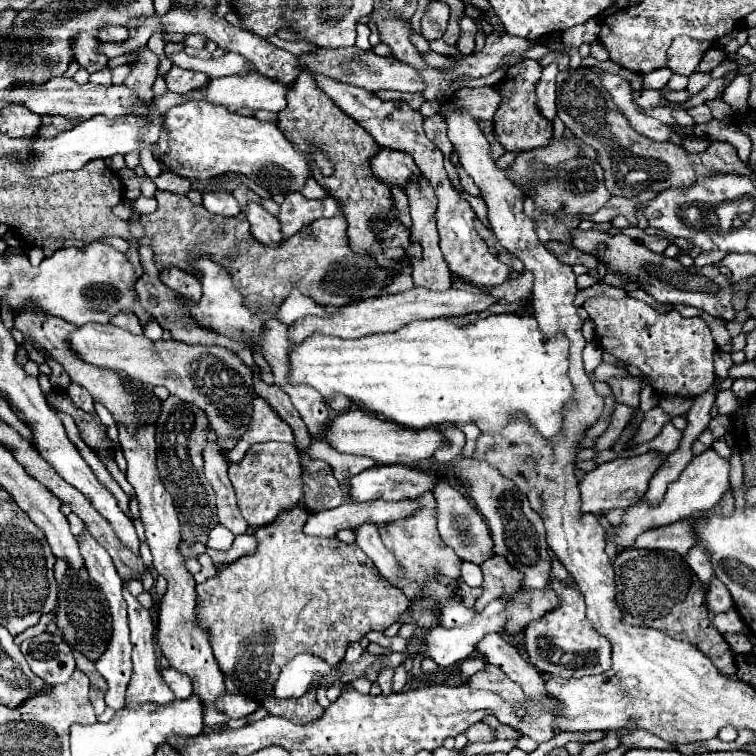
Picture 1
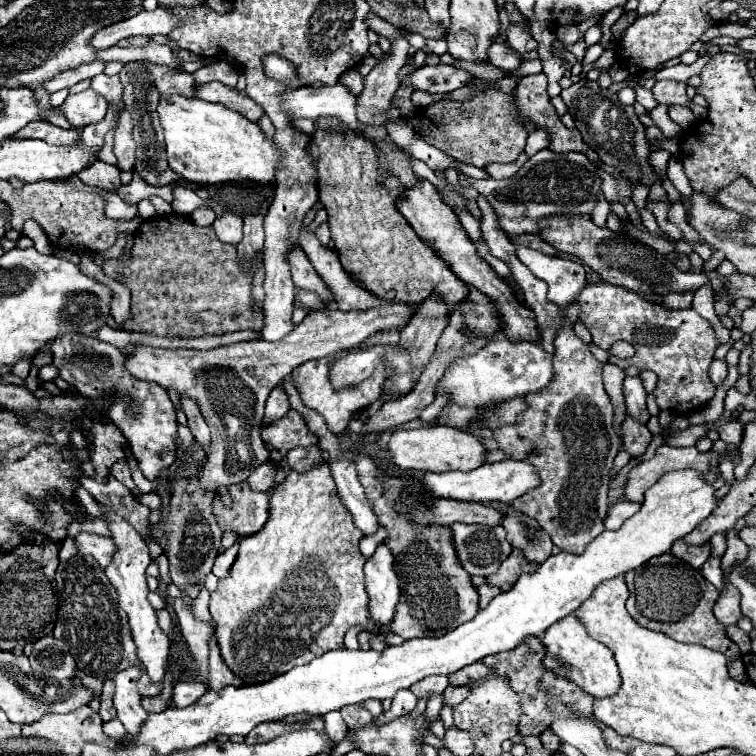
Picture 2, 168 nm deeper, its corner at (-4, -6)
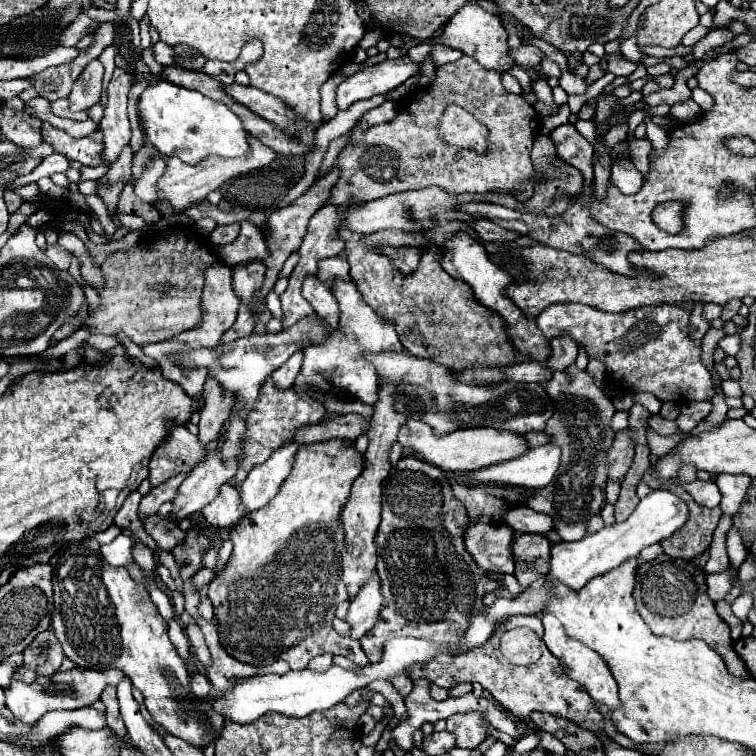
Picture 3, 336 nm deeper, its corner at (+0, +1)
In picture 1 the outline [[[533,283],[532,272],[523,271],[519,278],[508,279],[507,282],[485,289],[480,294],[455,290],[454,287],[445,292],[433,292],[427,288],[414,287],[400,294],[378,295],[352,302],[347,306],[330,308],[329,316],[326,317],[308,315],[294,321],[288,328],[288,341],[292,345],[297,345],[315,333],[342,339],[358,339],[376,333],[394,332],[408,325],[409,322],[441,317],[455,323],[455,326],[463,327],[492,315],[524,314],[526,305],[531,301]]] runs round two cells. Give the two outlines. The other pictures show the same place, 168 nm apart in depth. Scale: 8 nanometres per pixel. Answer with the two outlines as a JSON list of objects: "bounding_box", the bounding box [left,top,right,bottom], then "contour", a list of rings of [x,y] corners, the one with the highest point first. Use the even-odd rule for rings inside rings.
[{"bounding_box":[447,271,534,327],"contour":[[[523,271],[519,278],[514,280],[508,279],[507,282],[493,288],[485,289],[486,293],[496,298],[487,310],[480,313],[466,314],[465,316],[447,317],[455,326],[463,327],[472,324],[476,320],[488,318],[488,316],[497,314],[524,314],[525,307],[532,297],[534,277],[532,272]]]},{"bounding_box":[288,287,496,345],"contour":[[[414,287],[400,294],[378,295],[352,302],[347,306],[330,308],[329,316],[326,317],[308,315],[300,318],[289,325],[288,341],[292,345],[297,345],[315,333],[342,339],[358,339],[376,333],[394,332],[408,325],[409,322],[480,313],[492,306],[493,302],[496,302],[496,298],[490,296],[485,290],[480,294],[472,294],[465,290],[455,290],[454,287],[445,292],[433,292],[427,288]]]}]

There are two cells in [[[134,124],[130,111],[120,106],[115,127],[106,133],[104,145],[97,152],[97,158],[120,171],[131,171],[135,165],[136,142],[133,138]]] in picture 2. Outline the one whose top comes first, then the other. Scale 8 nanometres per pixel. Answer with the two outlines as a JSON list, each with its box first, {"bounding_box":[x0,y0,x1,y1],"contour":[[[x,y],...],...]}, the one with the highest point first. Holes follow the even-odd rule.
[{"bounding_box":[113,106,136,171],"contour":[[[120,106],[115,127],[113,127],[113,154],[118,159],[120,171],[131,171],[135,165],[136,142],[133,138],[134,124],[130,111]]]},{"bounding_box":[97,129,118,166],"contour":[[[113,129],[106,133],[104,145],[97,152],[97,158],[113,166],[117,166],[118,159],[113,154]]]}]

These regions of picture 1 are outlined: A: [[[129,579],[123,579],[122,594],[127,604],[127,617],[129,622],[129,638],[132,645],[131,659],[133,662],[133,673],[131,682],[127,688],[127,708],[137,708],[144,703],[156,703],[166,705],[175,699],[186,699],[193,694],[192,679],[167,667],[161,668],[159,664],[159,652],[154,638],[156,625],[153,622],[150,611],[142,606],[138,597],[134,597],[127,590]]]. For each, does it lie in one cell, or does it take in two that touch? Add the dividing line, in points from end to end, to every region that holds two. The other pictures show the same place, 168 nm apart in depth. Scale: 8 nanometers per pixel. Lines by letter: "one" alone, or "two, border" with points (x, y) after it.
A: two, border (161, 668), (161, 678), (175, 698)

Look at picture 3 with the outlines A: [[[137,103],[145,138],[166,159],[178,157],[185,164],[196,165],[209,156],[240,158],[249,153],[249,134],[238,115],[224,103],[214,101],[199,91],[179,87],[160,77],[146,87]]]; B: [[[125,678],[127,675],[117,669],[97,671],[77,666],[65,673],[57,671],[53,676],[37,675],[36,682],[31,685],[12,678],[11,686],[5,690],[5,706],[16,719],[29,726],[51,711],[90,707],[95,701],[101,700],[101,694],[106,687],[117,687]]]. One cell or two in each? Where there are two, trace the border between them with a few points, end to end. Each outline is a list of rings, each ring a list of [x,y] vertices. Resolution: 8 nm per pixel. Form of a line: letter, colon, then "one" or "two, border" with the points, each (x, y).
A: one
B: one

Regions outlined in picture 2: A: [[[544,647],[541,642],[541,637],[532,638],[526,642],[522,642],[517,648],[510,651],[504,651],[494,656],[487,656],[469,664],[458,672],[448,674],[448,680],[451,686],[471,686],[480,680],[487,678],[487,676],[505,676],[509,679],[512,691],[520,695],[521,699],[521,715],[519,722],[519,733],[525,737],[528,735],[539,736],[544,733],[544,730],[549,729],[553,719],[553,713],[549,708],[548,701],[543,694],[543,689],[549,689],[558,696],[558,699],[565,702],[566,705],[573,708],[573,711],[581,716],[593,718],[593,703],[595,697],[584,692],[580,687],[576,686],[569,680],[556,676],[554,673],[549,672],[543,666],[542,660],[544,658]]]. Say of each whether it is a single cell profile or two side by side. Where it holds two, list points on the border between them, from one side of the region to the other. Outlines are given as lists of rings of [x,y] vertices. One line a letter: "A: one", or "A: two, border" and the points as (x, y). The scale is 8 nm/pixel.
A: one

